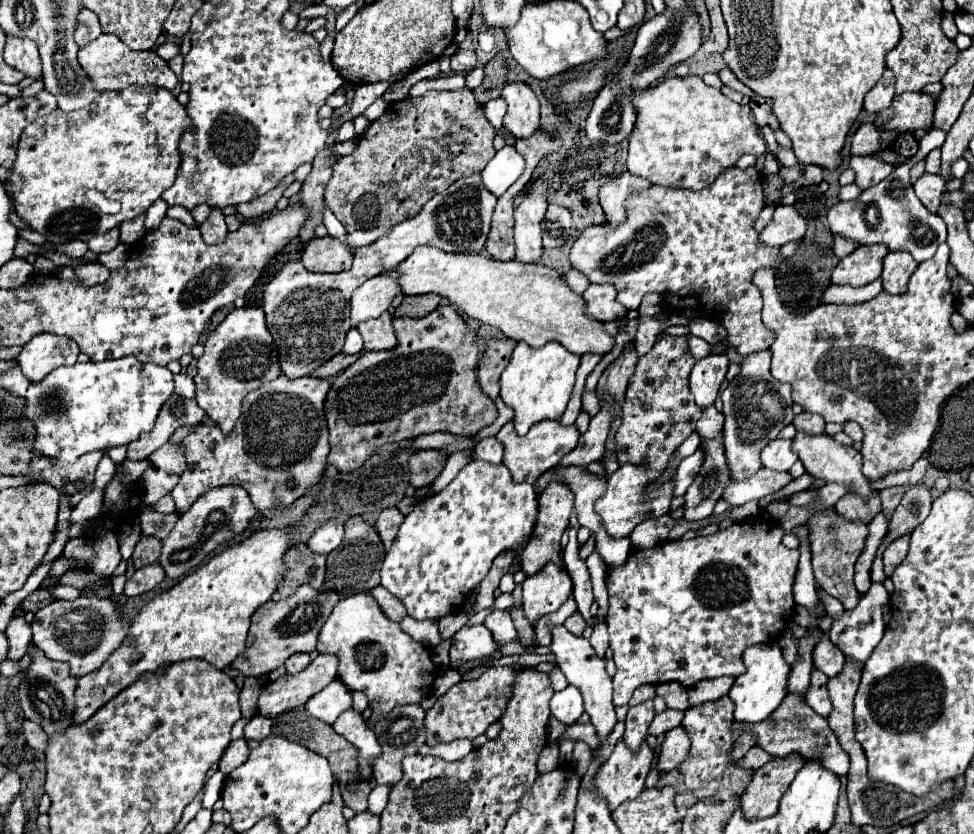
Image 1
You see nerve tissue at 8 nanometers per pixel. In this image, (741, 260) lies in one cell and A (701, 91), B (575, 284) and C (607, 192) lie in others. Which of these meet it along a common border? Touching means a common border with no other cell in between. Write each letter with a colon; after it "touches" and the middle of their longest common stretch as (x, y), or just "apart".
A: touches (690, 188)
B: touches (583, 274)
C: touches (624, 207)

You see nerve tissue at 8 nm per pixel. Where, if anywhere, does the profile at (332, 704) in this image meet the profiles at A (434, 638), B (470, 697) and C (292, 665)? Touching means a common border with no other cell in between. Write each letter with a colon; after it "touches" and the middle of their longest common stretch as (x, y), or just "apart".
A: apart
B: apart
C: apart

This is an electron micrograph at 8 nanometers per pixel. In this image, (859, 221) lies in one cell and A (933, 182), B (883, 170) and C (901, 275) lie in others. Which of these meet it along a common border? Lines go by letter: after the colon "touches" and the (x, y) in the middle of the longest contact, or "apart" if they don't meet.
A: touches (921, 201)
B: touches (881, 180)
C: touches (907, 252)

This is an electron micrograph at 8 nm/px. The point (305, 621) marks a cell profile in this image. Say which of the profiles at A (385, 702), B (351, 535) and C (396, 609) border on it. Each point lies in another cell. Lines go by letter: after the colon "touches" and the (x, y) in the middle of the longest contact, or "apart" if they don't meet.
A: touches (325, 622)
B: touches (332, 591)
C: apart

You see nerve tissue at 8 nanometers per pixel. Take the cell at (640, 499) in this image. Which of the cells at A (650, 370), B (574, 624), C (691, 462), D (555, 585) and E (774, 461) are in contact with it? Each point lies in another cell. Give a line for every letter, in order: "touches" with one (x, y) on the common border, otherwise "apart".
A: touches (638, 466)
B: apart
C: touches (672, 488)
D: apart
E: apart

